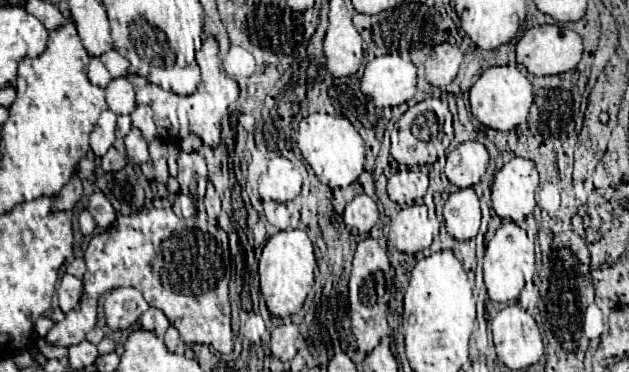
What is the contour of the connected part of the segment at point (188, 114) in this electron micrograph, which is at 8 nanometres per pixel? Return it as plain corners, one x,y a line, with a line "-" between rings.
206,37
202,41
200,51
195,53
195,61
198,61
198,65
200,65
202,81
200,81
196,93
190,93
190,95
164,91
162,87
152,85
144,77
138,77
138,75
128,75
128,79
134,87
136,103
144,103
144,105
152,107
154,121
158,125
158,135
162,137
162,141
174,143
174,141
194,134
198,135
206,145
216,147
220,143
220,121
224,115
228,115
230,103
234,103
238,99
238,83
224,73
220,59
218,59
218,41
214,37

